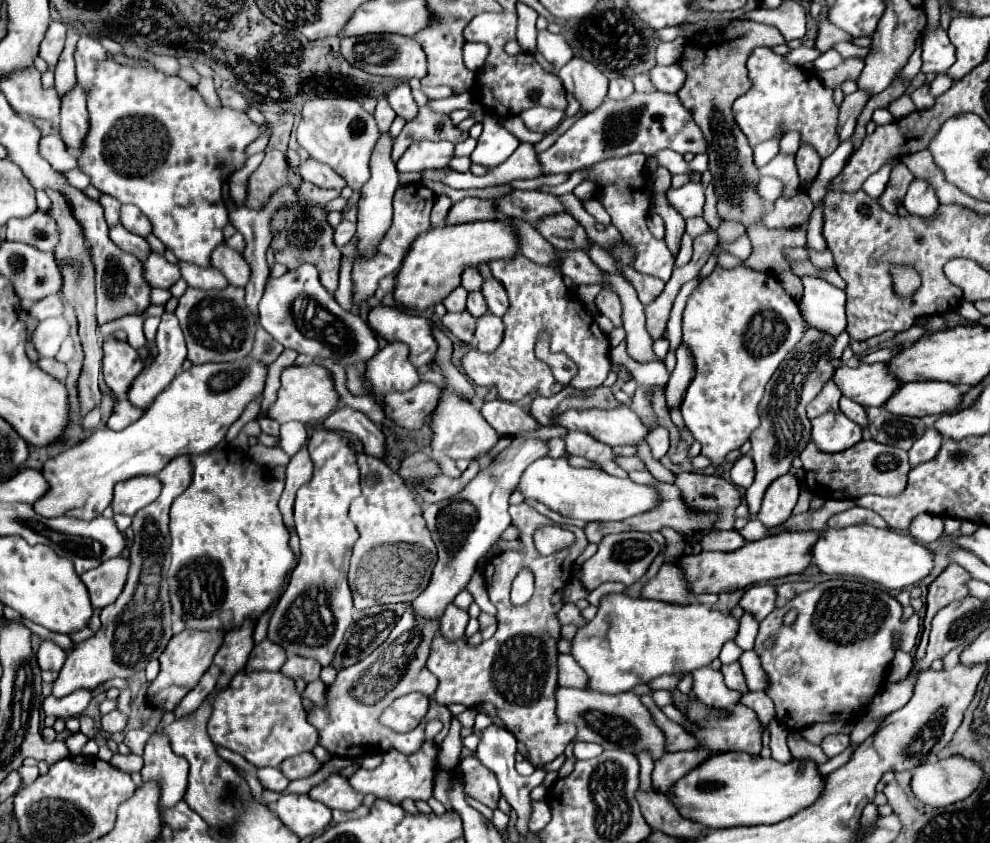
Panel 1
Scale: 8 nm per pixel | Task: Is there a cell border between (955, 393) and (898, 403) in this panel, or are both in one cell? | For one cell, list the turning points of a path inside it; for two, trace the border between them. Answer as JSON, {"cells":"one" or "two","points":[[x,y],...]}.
{"cells":"one","points":[[900,401]]}

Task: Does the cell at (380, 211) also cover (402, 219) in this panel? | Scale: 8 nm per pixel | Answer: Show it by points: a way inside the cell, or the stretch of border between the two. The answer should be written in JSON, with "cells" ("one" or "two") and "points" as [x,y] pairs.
{"cells":"two","points":[[356,257],[373,257],[376,254],[378,243],[391,227],[393,196],[400,186]]}

